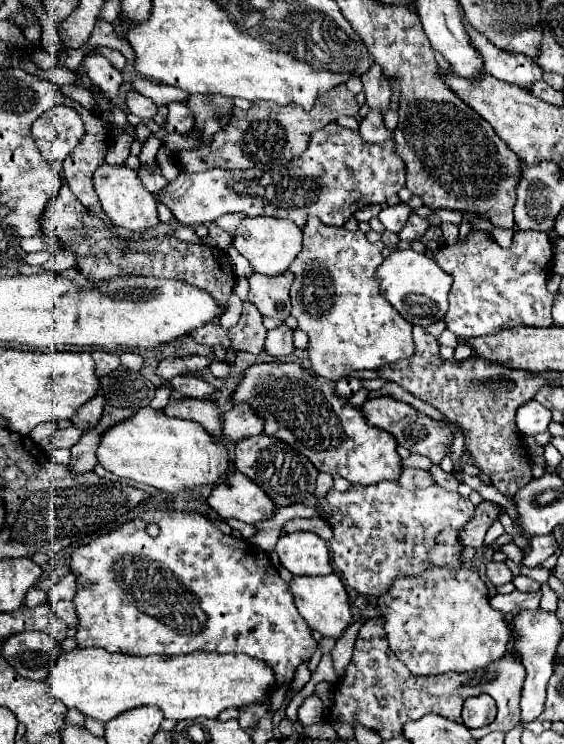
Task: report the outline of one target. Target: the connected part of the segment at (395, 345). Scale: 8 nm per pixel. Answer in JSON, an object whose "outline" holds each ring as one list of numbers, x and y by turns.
{"outline":[[308,219,302,233,304,247,290,263,290,271,296,277,290,289,290,297,292,317,298,319,298,327,308,335,306,351,314,371,326,379,338,379,364,369,382,369,384,365,412,357,416,347,412,339,412,325,380,295,378,281,374,277,378,263,382,261,380,251,384,245,370,243,362,231,352,233,344,227,328,227,318,219]]}

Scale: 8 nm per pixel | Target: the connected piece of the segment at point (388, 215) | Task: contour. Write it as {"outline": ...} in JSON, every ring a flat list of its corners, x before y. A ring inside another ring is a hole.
{"outline":[[400,203,400,205,394,205,394,207,386,207,378,215,382,225,392,233,400,233,402,231,402,227,406,223,406,217,408,217,408,205,406,203]]}

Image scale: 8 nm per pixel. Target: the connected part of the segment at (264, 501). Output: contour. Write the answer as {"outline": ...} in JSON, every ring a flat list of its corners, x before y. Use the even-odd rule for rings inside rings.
{"outline":[[238,471,212,491,208,505,224,519,238,519,250,525,266,521,276,513,272,499,268,499,256,483]]}

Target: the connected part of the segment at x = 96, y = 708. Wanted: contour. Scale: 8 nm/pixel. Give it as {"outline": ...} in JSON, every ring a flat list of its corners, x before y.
{"outline":[[80,647,62,651,46,679,50,693,68,709,78,709,82,715,102,723,142,705,156,705,162,709,166,719,174,721,196,717,216,719,226,707,242,707,262,699,272,681,274,673,270,667,244,653,220,655,194,651,178,657,136,657,126,653,108,653,106,649]]}

